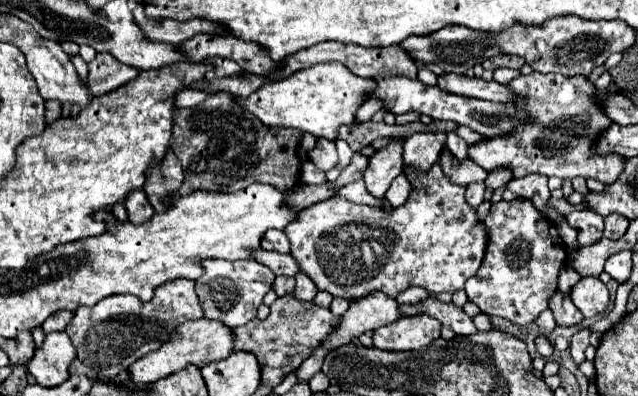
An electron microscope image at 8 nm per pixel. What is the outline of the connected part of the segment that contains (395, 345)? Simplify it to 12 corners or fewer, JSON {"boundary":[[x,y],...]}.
{"boundary":[[429,315],[401,317],[373,333],[373,347],[411,351],[439,339]]}

